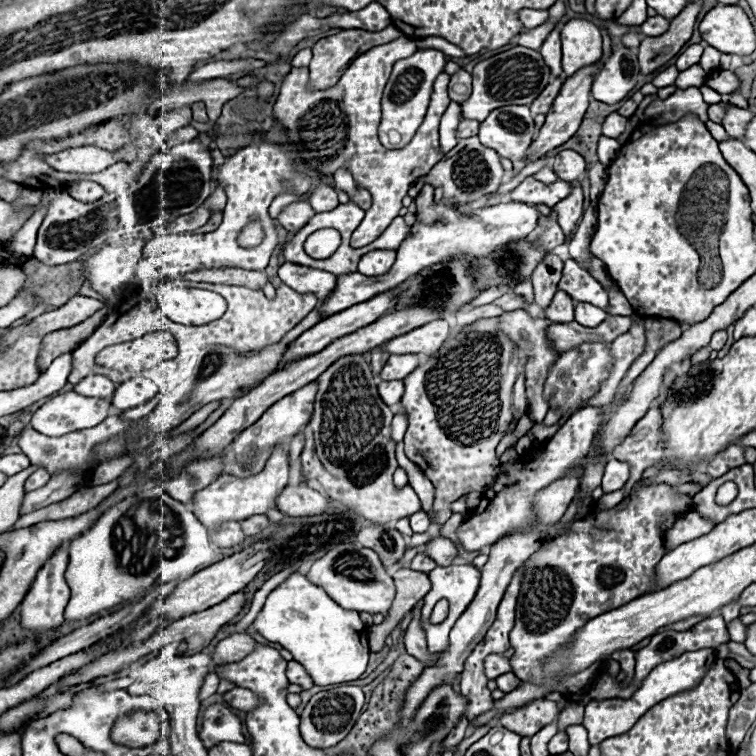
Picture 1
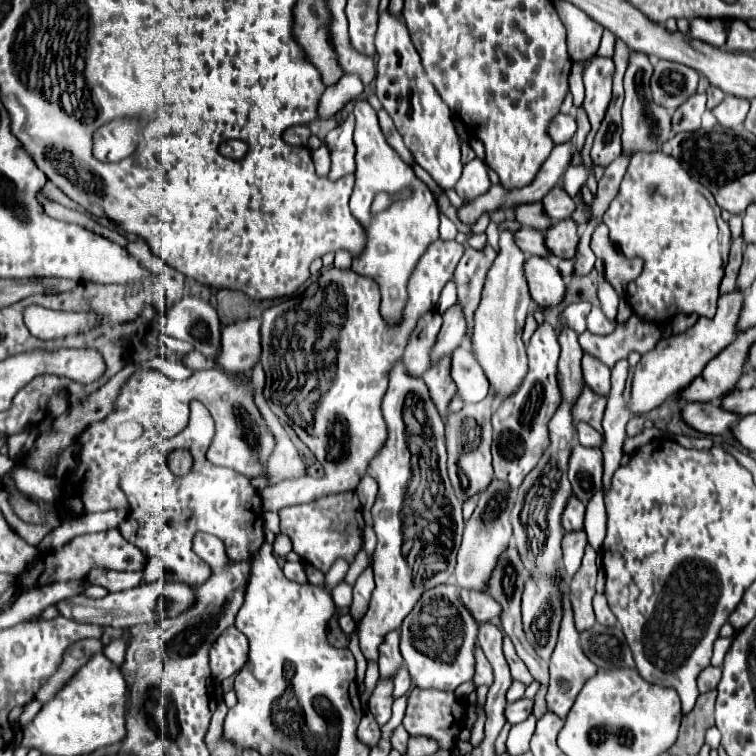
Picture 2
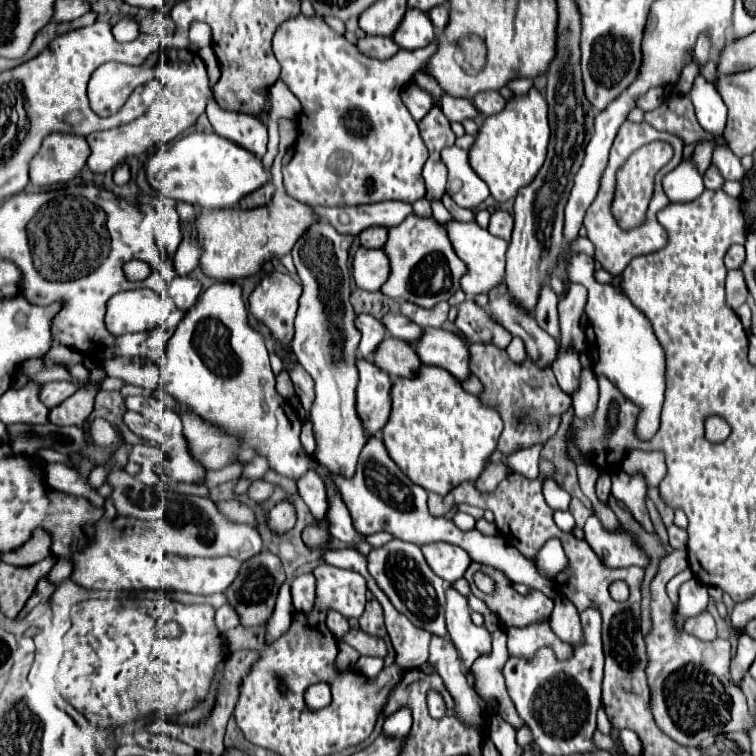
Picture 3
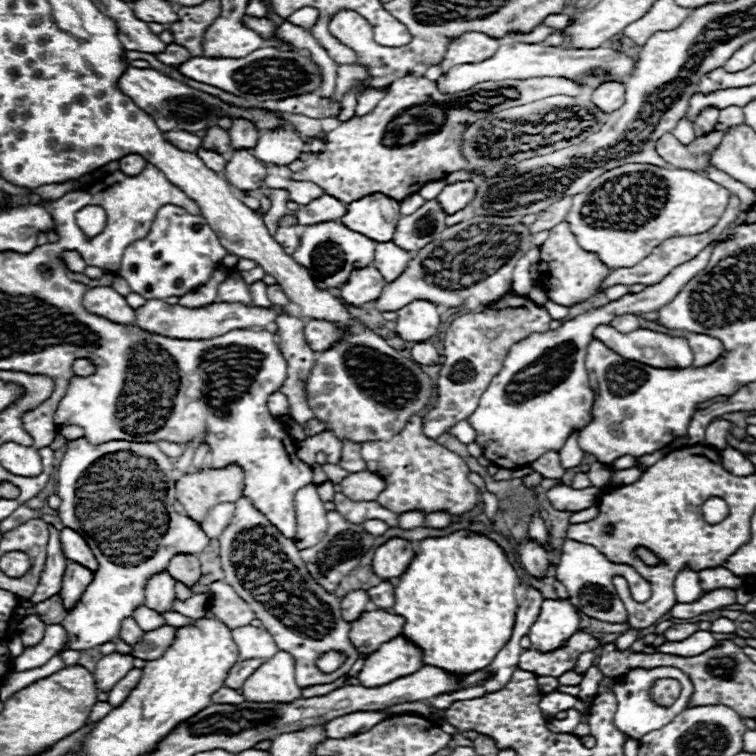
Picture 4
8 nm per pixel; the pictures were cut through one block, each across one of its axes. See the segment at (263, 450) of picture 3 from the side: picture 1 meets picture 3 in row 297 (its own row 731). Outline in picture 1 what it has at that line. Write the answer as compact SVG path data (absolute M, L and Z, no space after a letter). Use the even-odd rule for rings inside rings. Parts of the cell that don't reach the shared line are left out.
M212 704L204 712L200 738L206 748L210 748L222 740L232 740L232 742L242 742L242 744L252 746L252 740L242 734L240 718L232 712L232 708L222 706L222 704Z

